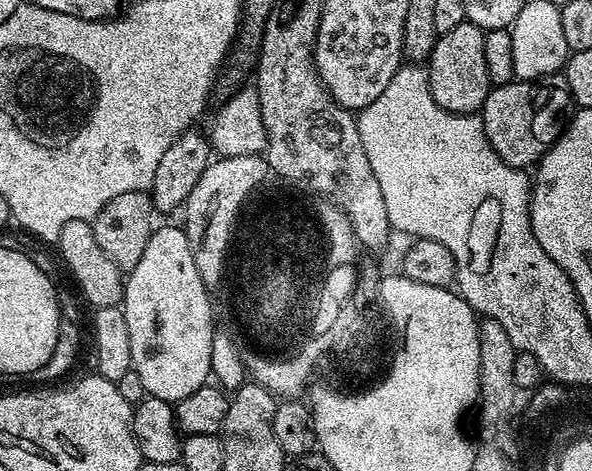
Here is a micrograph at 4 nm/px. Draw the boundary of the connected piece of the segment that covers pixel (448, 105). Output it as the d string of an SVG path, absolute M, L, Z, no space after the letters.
M464 22L456 29L438 36L428 60L430 92L445 111L452 115L473 115L481 112L482 102L492 86L488 65L484 65L484 37L486 32L475 23Z

